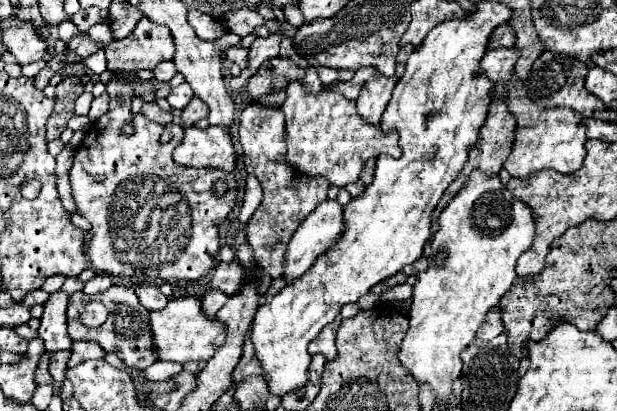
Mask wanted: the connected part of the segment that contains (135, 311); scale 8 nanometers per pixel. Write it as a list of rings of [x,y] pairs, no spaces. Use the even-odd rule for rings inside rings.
[[[111,286],[107,292],[103,292],[99,296],[91,296],[91,298],[87,298],[83,292],[73,294],[69,298],[69,308],[67,308],[67,330],[69,330],[69,336],[73,342],[77,342],[77,340],[97,342],[105,352],[117,354],[125,362],[127,368],[145,370],[147,366],[151,366],[157,360],[153,334],[151,334],[151,326],[149,326],[149,310],[139,304],[139,300],[131,288]],[[87,300],[101,300],[105,306],[109,306],[109,318],[103,326],[87,328],[81,324],[79,310],[85,306]]]

